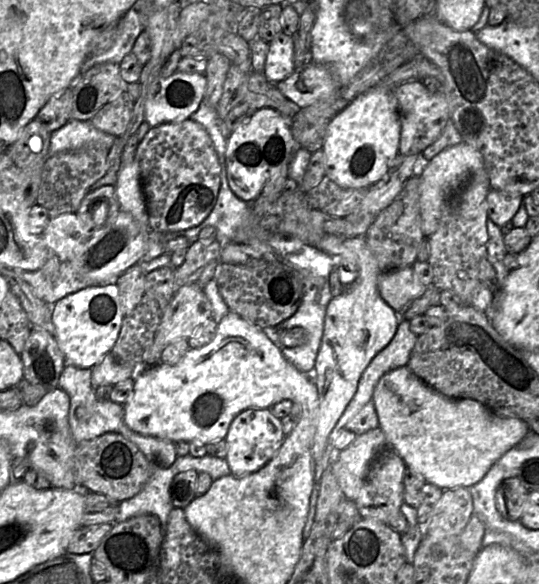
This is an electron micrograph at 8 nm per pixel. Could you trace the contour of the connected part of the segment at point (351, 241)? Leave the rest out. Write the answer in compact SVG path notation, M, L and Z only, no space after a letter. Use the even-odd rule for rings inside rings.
M324 234L314 246L334 258L353 262L358 270L355 282L344 293L335 296L327 307L321 344L312 373L319 395L317 424L311 449L316 475L317 463L329 445L329 436L354 397L362 373L375 355L391 341L400 316L379 294L378 280L381 271L364 237Z

